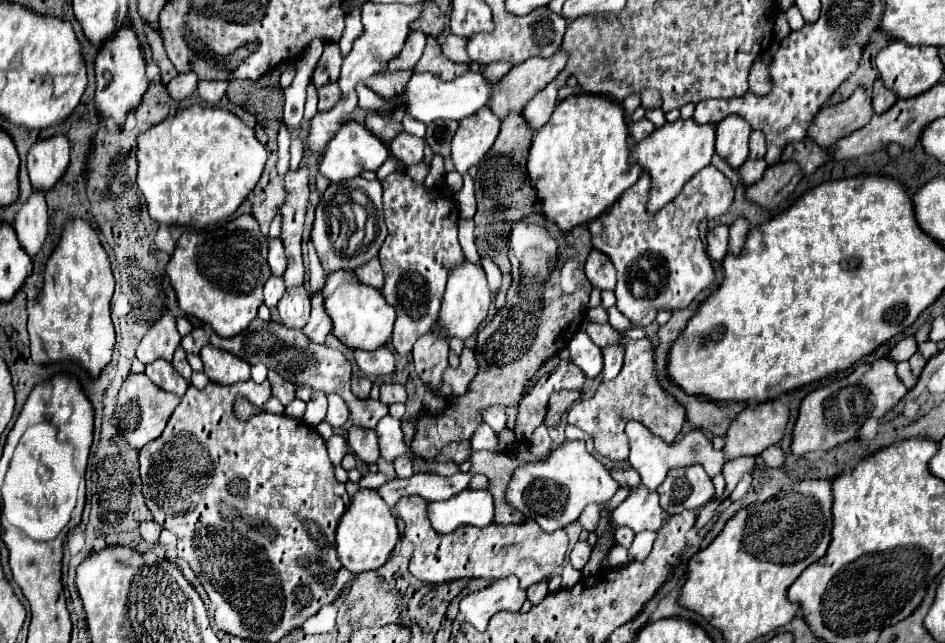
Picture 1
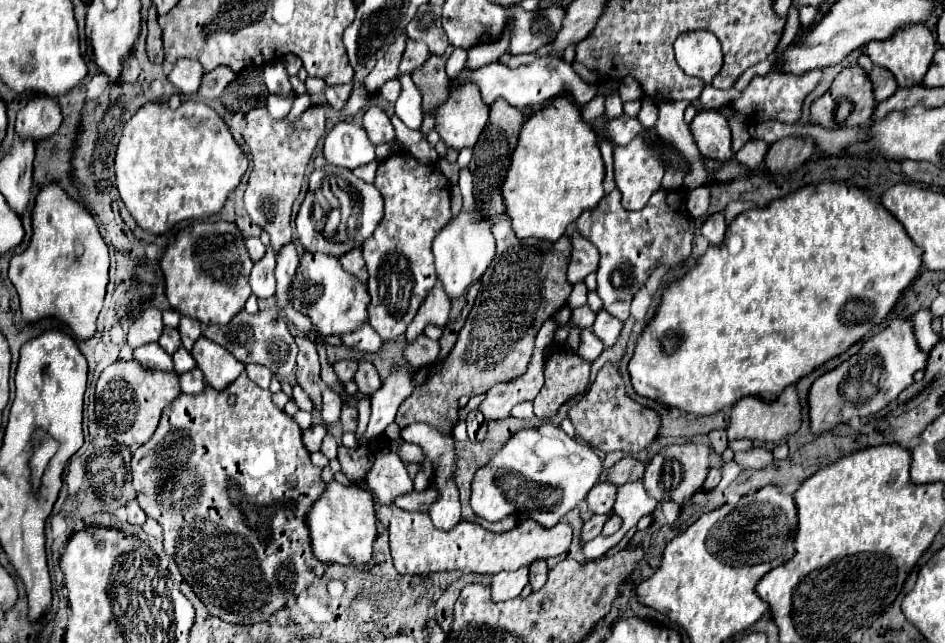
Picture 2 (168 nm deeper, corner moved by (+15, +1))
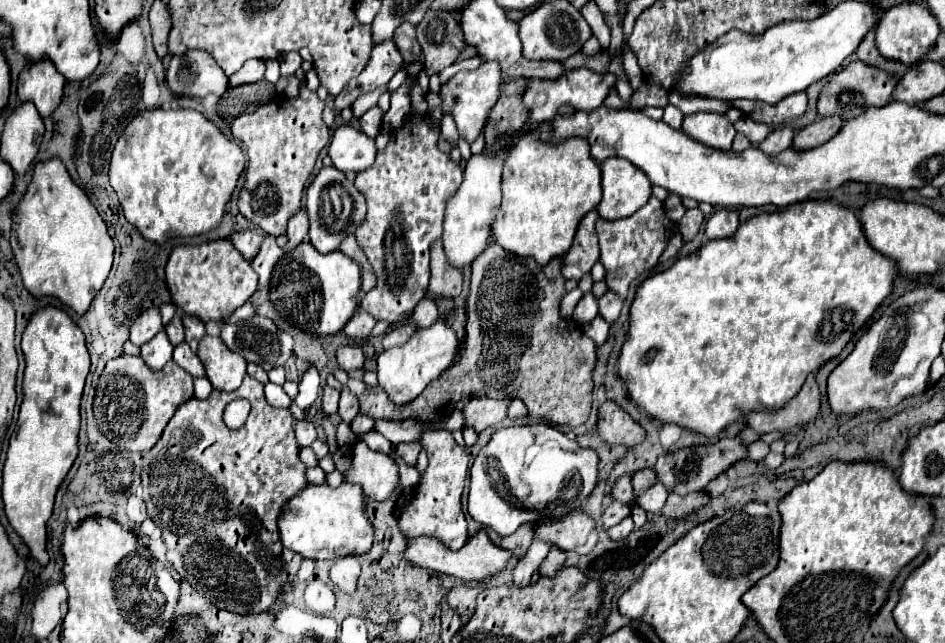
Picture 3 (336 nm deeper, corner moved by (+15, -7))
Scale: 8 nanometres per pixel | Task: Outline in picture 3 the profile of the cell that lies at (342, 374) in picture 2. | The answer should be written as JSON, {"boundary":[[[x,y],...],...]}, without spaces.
{"boundary":[[[340,346],[336,350],[336,362],[342,370],[350,372],[350,370],[358,370],[364,366],[364,354],[360,348],[356,346]]]}

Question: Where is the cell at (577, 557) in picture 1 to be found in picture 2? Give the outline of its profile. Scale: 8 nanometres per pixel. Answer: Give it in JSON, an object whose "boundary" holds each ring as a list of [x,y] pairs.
{"boundary":[[[594,514],[582,528],[582,540],[590,542],[592,538],[596,538],[602,532],[604,520],[608,520],[608,518],[610,518],[610,514]]]}

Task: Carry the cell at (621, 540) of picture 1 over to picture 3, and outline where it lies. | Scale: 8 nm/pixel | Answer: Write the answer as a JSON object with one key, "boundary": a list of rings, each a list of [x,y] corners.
{"boundary":[[[628,516],[628,518],[624,518],[620,524],[608,528],[608,536],[610,536],[610,540],[622,540],[622,538],[626,538],[632,530],[634,530],[634,524],[632,524],[632,518]]]}

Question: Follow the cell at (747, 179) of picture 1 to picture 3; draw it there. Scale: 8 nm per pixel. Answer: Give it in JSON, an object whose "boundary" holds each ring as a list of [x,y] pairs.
{"boundary":[[[776,128],[774,132],[770,132],[770,136],[758,144],[758,150],[768,154],[768,156],[776,156],[782,150],[792,146],[792,136],[794,132],[790,128]]]}

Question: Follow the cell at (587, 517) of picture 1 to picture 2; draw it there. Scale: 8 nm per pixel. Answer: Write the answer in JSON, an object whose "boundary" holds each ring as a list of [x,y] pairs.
{"boundary":[[[598,482],[586,496],[586,504],[594,514],[608,514],[612,512],[612,502],[616,500],[616,490],[612,482]]]}

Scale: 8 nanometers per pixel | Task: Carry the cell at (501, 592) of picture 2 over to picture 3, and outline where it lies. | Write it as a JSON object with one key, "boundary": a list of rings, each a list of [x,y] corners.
{"boundary":[[[532,542],[530,550],[516,562],[516,566],[512,570],[512,584],[518,588],[526,588],[530,584],[532,574],[540,568],[548,550],[550,550],[550,546],[544,546],[542,542]]]}

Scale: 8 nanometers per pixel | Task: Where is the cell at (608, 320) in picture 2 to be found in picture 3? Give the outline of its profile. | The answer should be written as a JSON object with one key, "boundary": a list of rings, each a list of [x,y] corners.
{"boundary":[[[606,292],[600,300],[598,300],[598,306],[600,306],[600,316],[608,322],[608,324],[614,324],[614,320],[620,316],[620,310],[622,310],[622,302],[612,294],[612,292]]]}

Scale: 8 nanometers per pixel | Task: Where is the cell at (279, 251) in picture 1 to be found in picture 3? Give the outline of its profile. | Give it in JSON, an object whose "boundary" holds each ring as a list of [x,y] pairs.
{"boundary":[[[234,232],[230,236],[230,240],[246,260],[254,260],[254,256],[258,254],[264,238],[258,232]]]}

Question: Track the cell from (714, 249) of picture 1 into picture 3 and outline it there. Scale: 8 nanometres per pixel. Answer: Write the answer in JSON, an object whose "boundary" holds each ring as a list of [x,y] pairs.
{"boundary":[[[724,208],[724,210],[716,210],[708,222],[706,222],[706,238],[708,240],[720,240],[720,238],[728,238],[736,232],[738,228],[738,210],[730,210],[730,208]]]}

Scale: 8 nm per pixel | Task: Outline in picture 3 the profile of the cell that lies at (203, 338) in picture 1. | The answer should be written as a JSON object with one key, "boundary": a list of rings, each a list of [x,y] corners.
{"boundary":[[[184,316],[182,318],[182,324],[184,324],[184,332],[186,332],[186,342],[190,346],[192,352],[196,352],[198,348],[198,342],[202,340],[204,336],[204,324],[198,320],[198,318],[192,318],[192,316]]]}

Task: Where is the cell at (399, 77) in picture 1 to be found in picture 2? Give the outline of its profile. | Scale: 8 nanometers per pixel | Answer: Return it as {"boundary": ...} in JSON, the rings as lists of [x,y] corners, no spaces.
{"boundary":[[[388,80],[382,88],[380,88],[380,96],[382,98],[386,98],[388,102],[396,102],[396,98],[400,96],[400,90],[402,90],[402,86],[400,86],[400,80]]]}

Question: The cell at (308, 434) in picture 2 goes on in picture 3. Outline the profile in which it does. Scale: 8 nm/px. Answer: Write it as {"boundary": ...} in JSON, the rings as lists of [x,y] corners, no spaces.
{"boundary":[[[296,420],[296,438],[300,442],[300,446],[312,446],[312,442],[316,440],[316,428],[310,420]]]}

